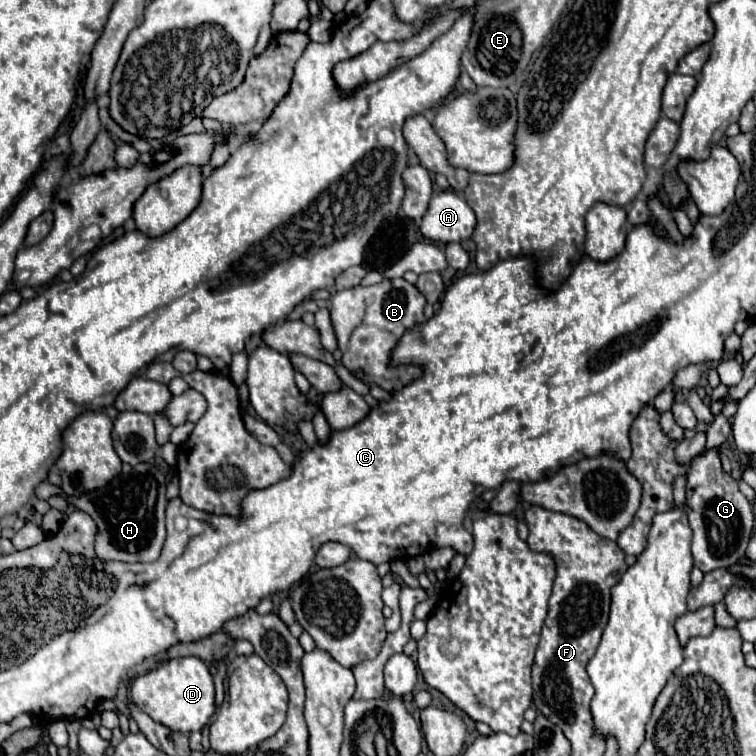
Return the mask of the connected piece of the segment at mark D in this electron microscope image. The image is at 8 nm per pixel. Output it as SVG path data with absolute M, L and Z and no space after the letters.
M198 657L170 659L158 669L138 677L130 687L130 699L154 721L186 735L208 725L216 711L214 681L208 667Z

